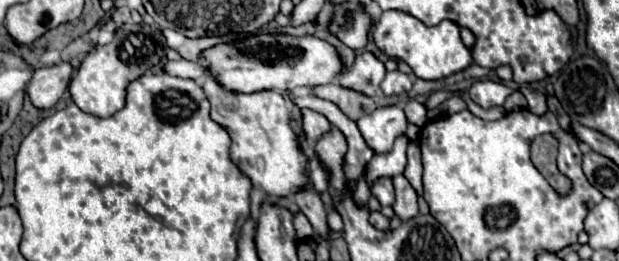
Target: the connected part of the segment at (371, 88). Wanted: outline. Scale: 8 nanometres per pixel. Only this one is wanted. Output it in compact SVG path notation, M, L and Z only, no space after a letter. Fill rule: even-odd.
M362 52L356 58L354 66L350 66L338 76L338 84L364 96L376 96L384 76L386 76L384 64L372 52Z

